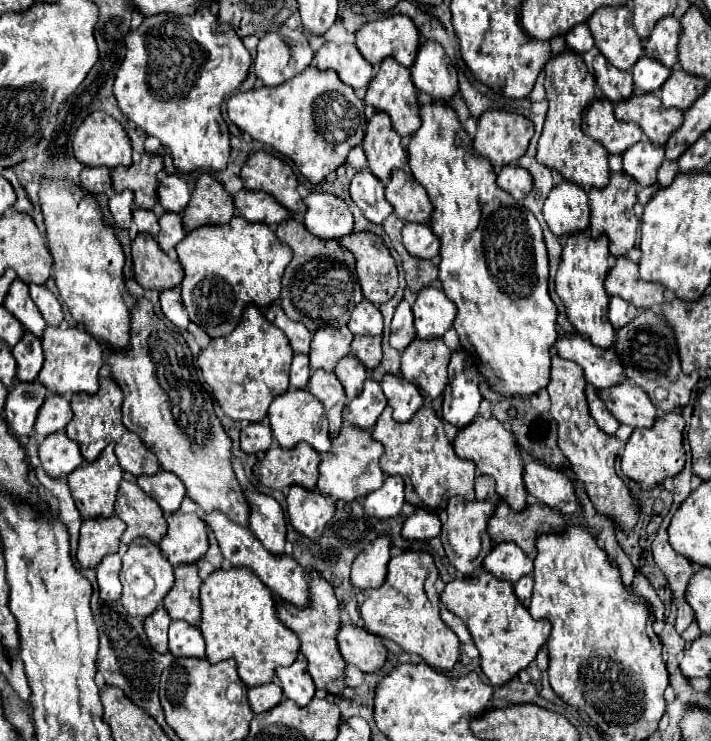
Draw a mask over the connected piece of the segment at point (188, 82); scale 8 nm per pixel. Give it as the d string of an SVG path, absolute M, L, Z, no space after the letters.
M200 5L194 15L184 15L184 17L180 17L180 15L172 15L172 13L158 13L158 15L144 17L142 25L140 25L138 29L132 29L132 31L128 33L128 37L124 39L124 43L126 43L126 57L124 57L124 61L122 61L122 65L120 65L120 69L118 69L118 73L116 73L116 79L114 79L114 97L116 97L116 101L118 101L120 111L122 111L130 121L134 121L138 127L142 127L142 131L144 131L146 135L158 137L158 139L162 141L162 145L170 149L170 155L172 155L174 165L176 165L178 171L182 171L182 173L192 173L192 171L202 169L202 167L212 169L212 171L222 171L222 169L226 169L228 159L230 159L230 133L228 133L226 121L222 119L220 107L222 107L224 97L230 95L232 91L236 91L238 85L246 79L248 69L250 69L250 65L252 65L252 57L250 57L248 49L242 45L242 39L236 35L236 31L232 29L232 25L218 23L218 19L210 13L210 9L208 9L206 5Z

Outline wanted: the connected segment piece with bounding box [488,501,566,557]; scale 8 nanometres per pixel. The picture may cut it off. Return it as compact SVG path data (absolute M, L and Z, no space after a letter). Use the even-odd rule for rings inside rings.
M504 501L498 503L488 533L496 543L516 543L528 557L536 555L536 537L540 533L564 533L566 521L546 505L528 505L524 511L512 511Z

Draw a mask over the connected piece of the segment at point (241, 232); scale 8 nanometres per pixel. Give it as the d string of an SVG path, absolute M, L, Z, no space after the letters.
M240 215L232 217L230 223L226 223L226 225L208 225L208 227L198 227L198 229L190 231L176 245L176 253L178 253L178 261L184 267L184 279L180 283L182 299L180 299L180 291L178 289L162 291L160 293L162 313L176 327L186 329L188 323L192 321L198 327L202 327L210 337L224 337L224 335L232 333L232 329L238 325L238 321L240 321L240 293L248 295L248 299L256 307L272 305L280 297L280 281L282 281L282 275L284 275L284 269L286 269L288 261L292 261L292 249L288 249L288 245L278 241L274 231L268 229L268 225L248 223Z

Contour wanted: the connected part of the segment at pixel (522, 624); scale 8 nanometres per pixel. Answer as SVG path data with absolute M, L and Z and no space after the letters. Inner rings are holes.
M480 571L464 579L452 579L446 583L440 601L446 605L440 609L440 617L458 635L460 643L470 643L474 639L474 645L480 651L480 667L492 685L504 685L518 675L518 671L526 669L536 657L538 649L548 641L548 621L532 619L528 609L514 595L512 583L492 577L488 571Z

